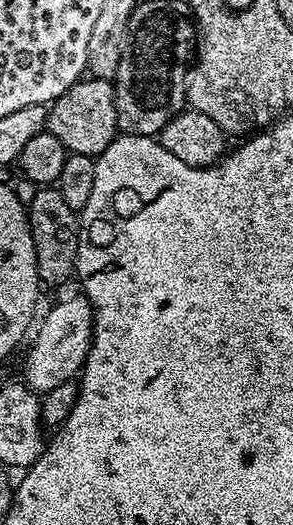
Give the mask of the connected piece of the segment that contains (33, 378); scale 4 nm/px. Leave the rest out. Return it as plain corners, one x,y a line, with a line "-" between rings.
83,294
61,300
36,325
37,337
25,358
24,383
32,391
44,394
62,382
74,379
84,369
85,359
93,345
93,303

